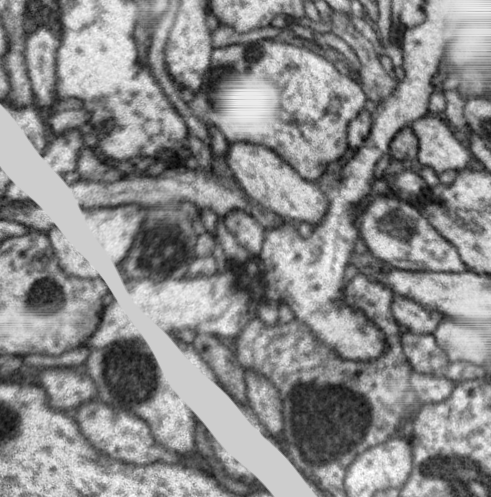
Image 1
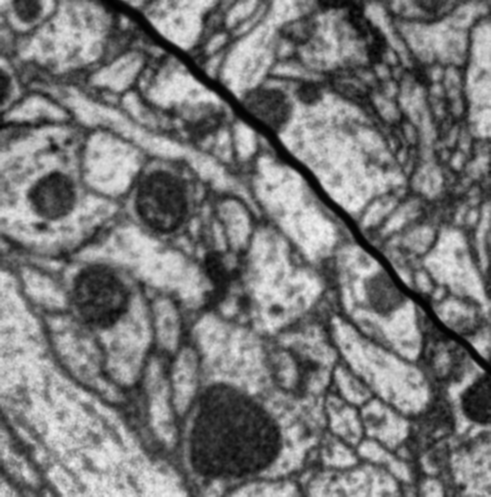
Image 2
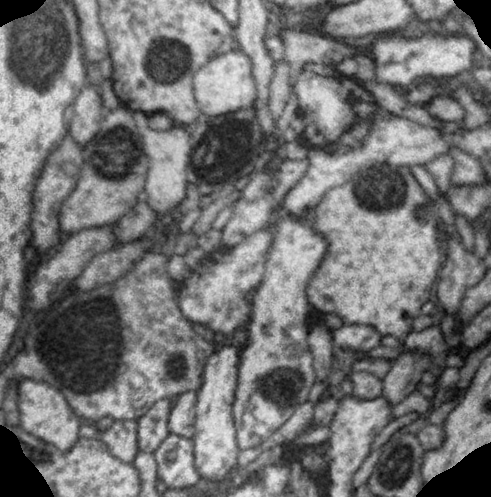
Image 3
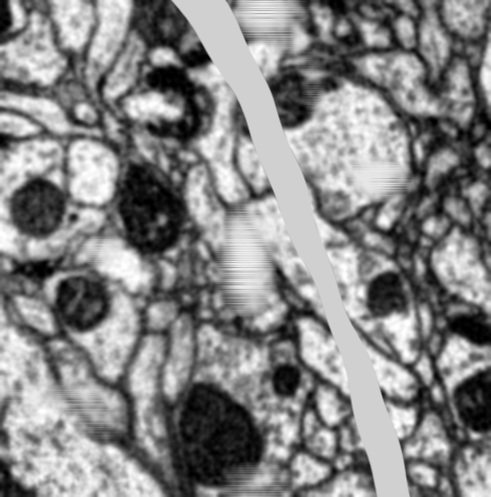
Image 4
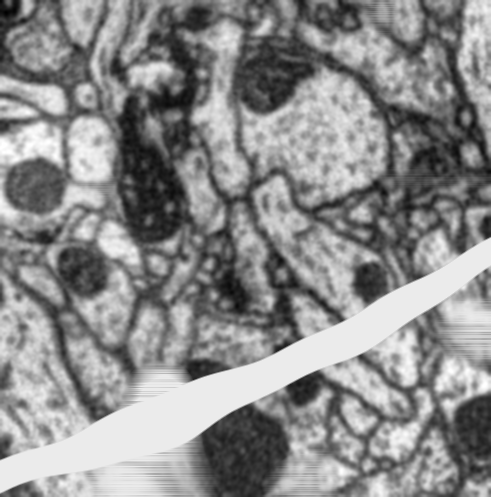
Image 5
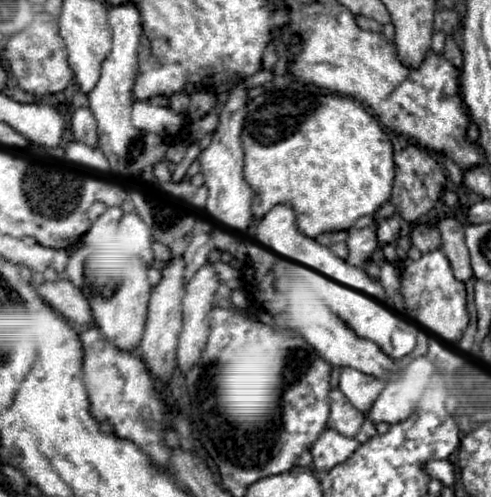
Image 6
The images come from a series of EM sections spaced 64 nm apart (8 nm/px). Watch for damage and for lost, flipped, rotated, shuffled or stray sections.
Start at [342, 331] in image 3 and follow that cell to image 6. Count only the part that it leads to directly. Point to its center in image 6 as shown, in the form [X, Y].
[361, 245]

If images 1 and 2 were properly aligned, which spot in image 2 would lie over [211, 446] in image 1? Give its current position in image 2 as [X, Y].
[148, 400]

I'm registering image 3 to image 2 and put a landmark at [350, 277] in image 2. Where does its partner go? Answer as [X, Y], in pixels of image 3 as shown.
[272, 349]

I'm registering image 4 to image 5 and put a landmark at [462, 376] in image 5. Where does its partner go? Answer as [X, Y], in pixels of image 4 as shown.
[460, 354]

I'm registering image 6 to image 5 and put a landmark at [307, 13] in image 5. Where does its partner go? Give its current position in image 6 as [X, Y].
[314, 46]

